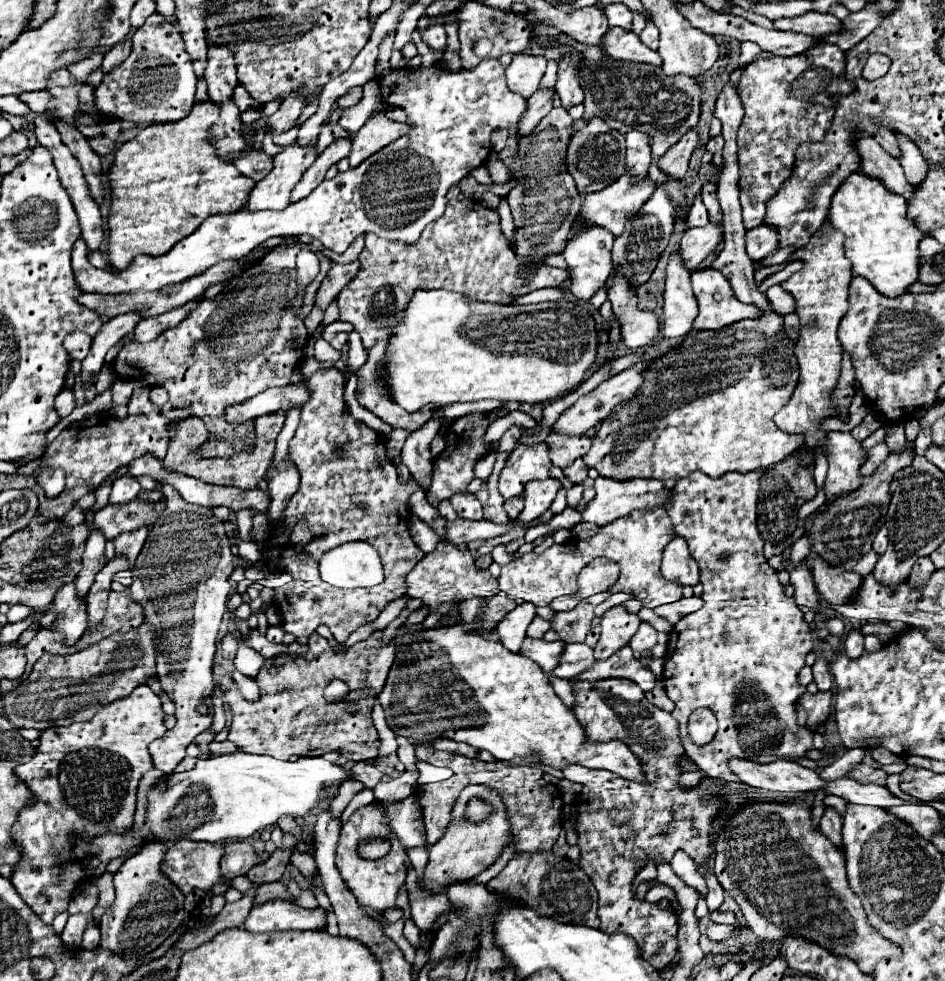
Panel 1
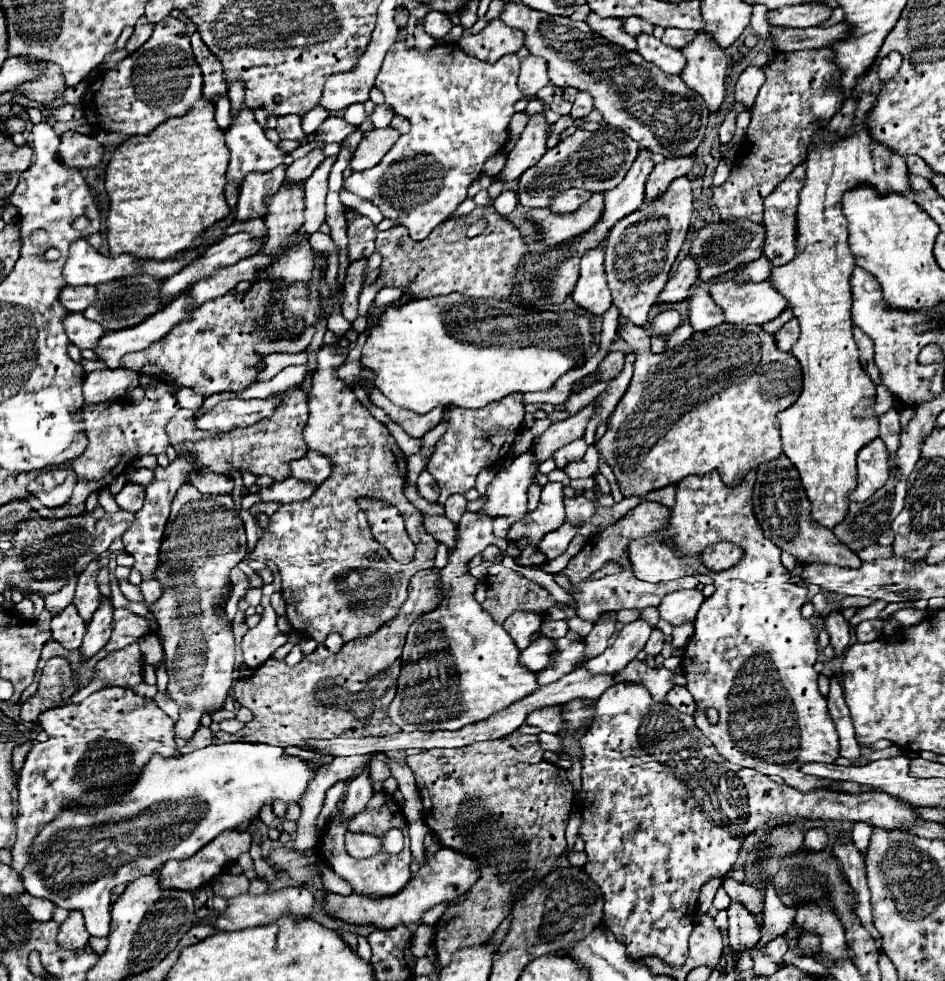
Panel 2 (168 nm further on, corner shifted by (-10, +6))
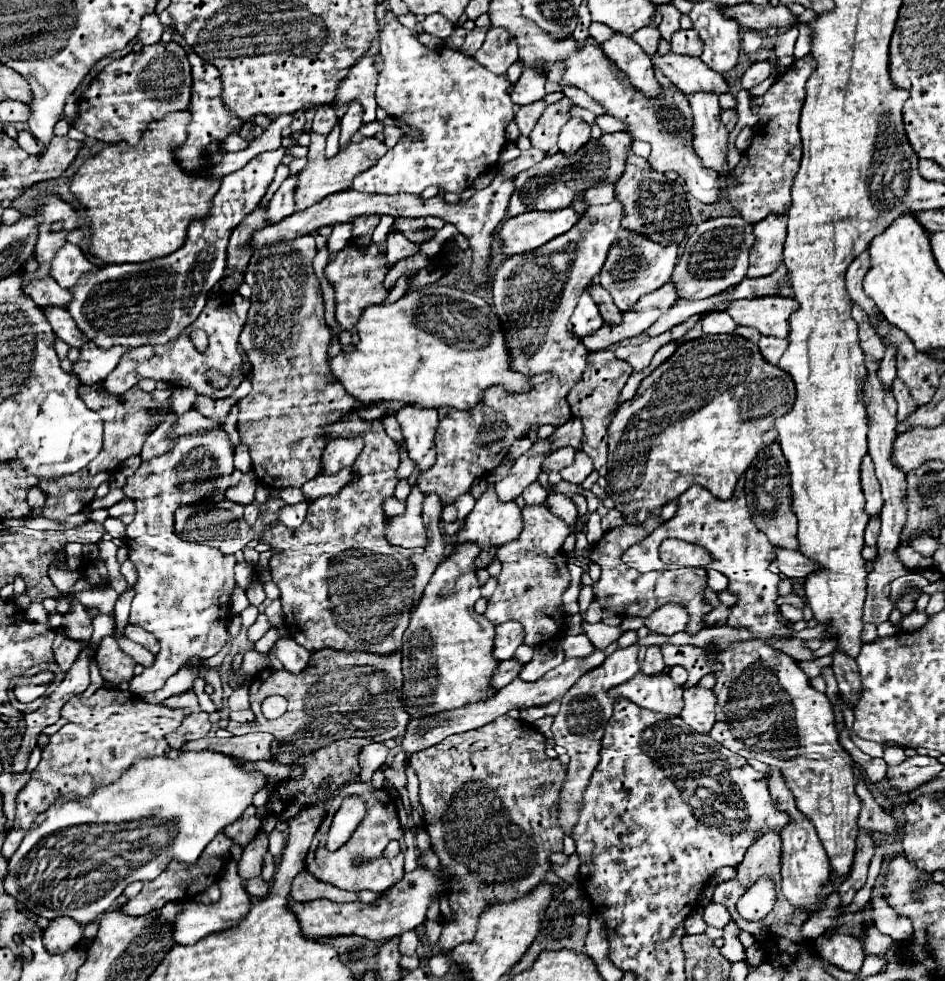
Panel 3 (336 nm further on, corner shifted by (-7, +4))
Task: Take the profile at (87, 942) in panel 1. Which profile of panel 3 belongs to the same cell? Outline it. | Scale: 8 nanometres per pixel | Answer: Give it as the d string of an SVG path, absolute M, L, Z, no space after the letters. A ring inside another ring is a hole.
M188 751L178 757L138 759L118 781L98 787L88 797L58 799L34 821L34 827L24 835L16 853L8 859L4 891L22 903L28 911L40 917L56 919L68 915L80 925L98 919L122 895L132 881L156 879L172 859L194 863L204 847L226 825L234 823L252 803L254 793L266 785L260 773L246 773L212 751Z

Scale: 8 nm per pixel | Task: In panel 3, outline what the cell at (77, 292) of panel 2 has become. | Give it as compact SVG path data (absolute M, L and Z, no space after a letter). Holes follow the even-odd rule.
M52 277L42 279L24 279L22 283L24 295L28 295L38 307L50 307L50 305L66 305L70 299L70 291L62 289Z

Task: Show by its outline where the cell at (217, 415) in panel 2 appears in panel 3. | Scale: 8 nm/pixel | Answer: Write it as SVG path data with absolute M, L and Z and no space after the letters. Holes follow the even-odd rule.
M190 409L188 413L184 413L176 419L176 423L168 431L168 435L174 439L174 437L182 437L182 435L188 435L190 431L200 431L200 429L206 429L206 427L218 427L218 421L204 417L196 409Z

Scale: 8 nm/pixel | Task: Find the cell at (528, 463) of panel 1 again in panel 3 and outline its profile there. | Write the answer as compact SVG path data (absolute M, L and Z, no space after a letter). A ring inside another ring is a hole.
M490 485L488 491L476 501L476 507L472 509L472 513L466 517L466 523L464 527L458 531L456 539L454 539L454 545L452 545L452 551L456 545L462 545L462 543L476 543L480 547L480 555L474 559L474 569L486 569L494 559L496 555L490 555L488 551L492 547L500 547L508 541L514 541L518 539L522 531L522 519L520 519L520 509L516 503L498 503L498 499L494 499L494 487Z

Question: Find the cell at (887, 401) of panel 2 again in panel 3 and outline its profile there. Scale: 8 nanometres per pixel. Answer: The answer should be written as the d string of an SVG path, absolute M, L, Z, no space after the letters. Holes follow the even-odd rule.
M886 343L886 353L884 353L884 359L882 359L882 367L878 371L878 377L886 387L890 387L894 377L896 377L896 355L898 355L896 347Z

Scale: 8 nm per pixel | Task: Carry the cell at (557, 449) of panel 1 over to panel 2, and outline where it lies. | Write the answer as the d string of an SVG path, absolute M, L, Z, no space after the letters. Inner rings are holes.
M577 439L577 441L573 441L573 443L569 443L569 445L561 447L561 449L557 449L557 451L553 453L553 459L555 459L557 467L563 469L567 463L579 461L579 459L585 455L587 447L589 447L589 445L587 445L583 439Z

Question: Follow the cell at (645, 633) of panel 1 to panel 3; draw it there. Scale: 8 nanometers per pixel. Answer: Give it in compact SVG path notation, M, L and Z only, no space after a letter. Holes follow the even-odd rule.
M648 647L646 651L646 657L640 665L640 673L644 675L660 675L664 671L664 659L662 659L662 653L660 653L660 647Z

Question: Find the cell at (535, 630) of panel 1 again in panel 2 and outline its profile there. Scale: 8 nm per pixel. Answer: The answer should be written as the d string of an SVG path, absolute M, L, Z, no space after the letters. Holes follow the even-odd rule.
M543 621L541 625L541 633L545 633L547 637L553 637L553 639L559 639L559 637L565 637L567 635L567 621Z

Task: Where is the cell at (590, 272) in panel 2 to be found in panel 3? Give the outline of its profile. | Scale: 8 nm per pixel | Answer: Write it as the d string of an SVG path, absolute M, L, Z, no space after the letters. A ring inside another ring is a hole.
M584 291L580 301L578 301L578 307L574 311L574 315L570 317L570 323L568 323L568 331L582 339L594 331L598 331L598 327L602 327L602 317L598 313L598 307L594 303L594 299L590 299L590 293Z

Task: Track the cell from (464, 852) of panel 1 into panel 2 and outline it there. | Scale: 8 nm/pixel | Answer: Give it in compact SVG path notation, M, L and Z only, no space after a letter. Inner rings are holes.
M441 847L433 859L427 859L425 865L419 869L417 877L409 881L409 885L403 889L403 893L391 895L391 897L365 897L365 895L335 895L327 893L325 895L325 911L329 915L341 917L343 921L349 923L361 923L361 925L375 925L379 929L391 929L393 925L409 925L417 923L421 915L431 909L437 903L453 901L455 897L463 895L469 891L479 877L479 863L473 857L467 857L465 853L459 853L455 849Z

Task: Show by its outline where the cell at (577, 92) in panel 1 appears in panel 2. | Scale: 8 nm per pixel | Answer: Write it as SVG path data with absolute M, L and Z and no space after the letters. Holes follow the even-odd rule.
M579 91L573 101L571 115L573 117L587 117L591 111L593 111L593 97L587 91Z

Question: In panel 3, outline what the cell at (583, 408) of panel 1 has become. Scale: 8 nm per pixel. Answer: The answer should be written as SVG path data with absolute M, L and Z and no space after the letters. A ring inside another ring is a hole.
M538 439L522 457L516 459L510 473L502 481L494 483L494 491L496 491L498 501L502 501L502 503L516 501L516 497L522 495L524 487L528 487L530 483L534 483L538 479L540 465L550 453L550 451L546 451L546 447L550 447L550 441Z

